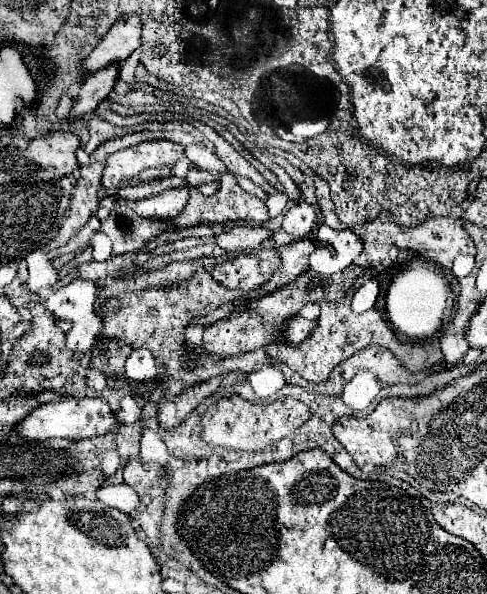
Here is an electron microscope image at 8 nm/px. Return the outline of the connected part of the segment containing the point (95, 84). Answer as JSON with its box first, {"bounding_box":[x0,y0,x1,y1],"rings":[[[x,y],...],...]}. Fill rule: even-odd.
{"bounding_box":[71,63,119,117],"rings":[[[113,63],[109,67],[91,73],[83,83],[77,99],[73,101],[71,117],[81,117],[85,113],[95,111],[97,105],[109,97],[117,79],[119,79],[119,63]]]}

